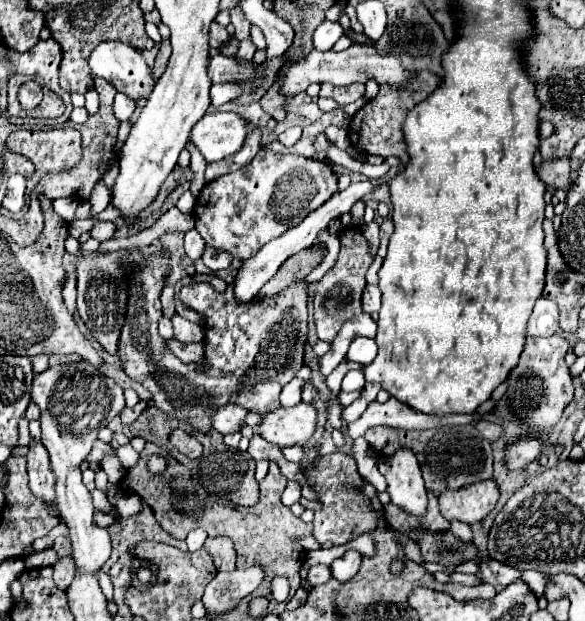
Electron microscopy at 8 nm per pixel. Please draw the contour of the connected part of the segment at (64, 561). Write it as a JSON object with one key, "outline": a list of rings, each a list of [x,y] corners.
{"outline":[[[60,556],[54,568],[54,584],[60,590],[66,590],[74,578],[74,560],[70,556]]]}

